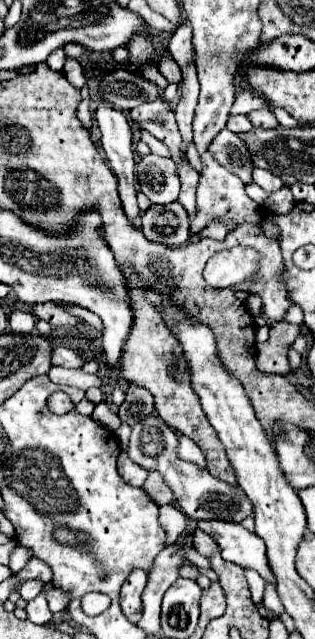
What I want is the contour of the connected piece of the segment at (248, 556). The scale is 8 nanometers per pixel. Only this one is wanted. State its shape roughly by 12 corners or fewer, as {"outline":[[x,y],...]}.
{"outline":[[196,522],[222,558],[276,586],[264,540],[232,522]]}

